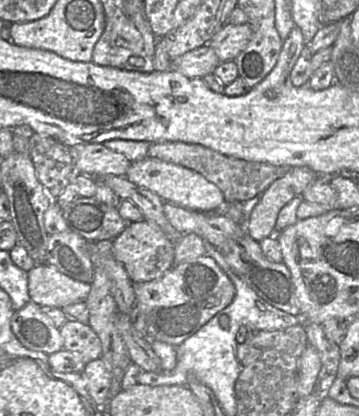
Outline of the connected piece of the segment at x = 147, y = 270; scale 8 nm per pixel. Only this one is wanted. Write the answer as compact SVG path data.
M144 218L127 224L126 228L112 240L112 251L133 283L148 282L160 277L173 266L175 255L174 241L158 226Z

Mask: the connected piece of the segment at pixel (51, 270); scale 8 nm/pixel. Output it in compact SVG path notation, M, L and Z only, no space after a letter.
M35 264L27 271L30 301L40 306L62 308L77 302L86 302L91 284L75 280L55 266Z

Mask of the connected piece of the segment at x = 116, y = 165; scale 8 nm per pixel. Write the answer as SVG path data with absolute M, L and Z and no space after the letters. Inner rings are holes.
M84 144L70 148L76 173L92 177L125 176L131 162L121 153L101 144Z

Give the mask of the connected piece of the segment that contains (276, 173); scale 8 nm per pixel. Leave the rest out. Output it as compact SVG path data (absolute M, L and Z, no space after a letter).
M155 142L148 149L148 157L178 164L202 174L214 183L224 195L225 201L245 202L263 191L282 177L291 166L276 166L268 163L246 161L220 154L199 144L184 142Z

